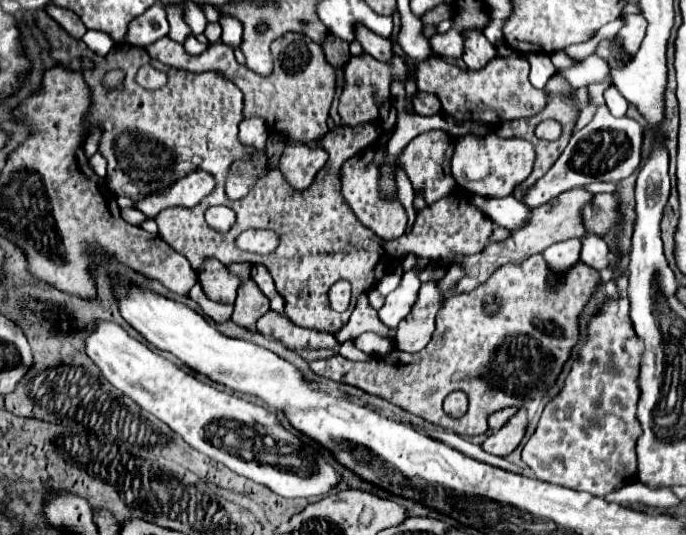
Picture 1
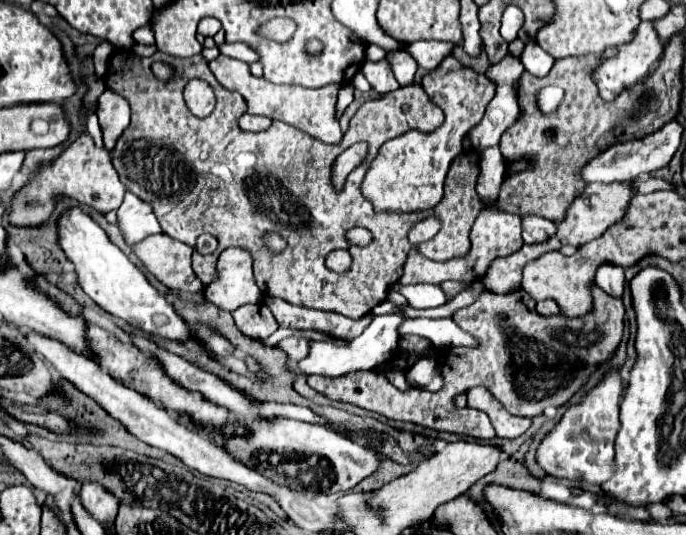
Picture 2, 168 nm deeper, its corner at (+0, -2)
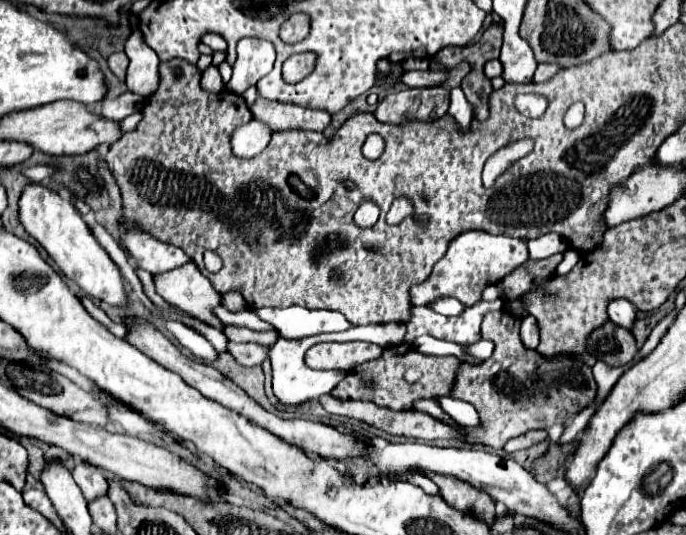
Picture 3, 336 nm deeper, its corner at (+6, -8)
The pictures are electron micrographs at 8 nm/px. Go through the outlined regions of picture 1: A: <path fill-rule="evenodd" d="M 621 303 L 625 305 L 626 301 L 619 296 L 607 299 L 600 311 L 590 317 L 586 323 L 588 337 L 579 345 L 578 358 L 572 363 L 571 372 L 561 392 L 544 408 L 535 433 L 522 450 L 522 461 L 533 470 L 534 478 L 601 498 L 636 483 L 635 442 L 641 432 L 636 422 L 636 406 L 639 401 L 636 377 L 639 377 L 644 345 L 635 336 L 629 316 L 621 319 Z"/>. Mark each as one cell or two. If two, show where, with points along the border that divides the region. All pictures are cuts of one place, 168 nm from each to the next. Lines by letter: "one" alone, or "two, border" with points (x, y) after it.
A: one

